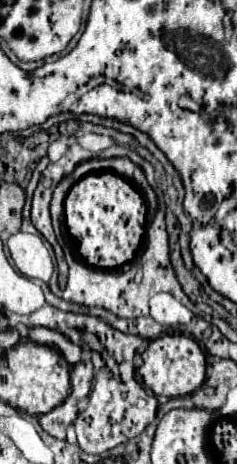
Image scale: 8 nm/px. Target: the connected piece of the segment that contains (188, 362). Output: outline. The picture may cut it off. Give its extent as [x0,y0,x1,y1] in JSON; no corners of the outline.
[139,334,205,398]

